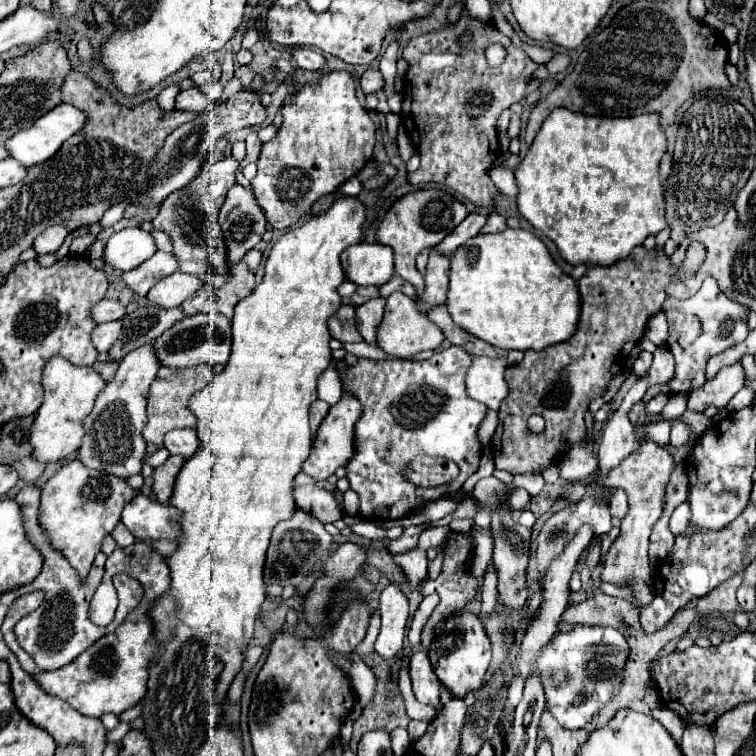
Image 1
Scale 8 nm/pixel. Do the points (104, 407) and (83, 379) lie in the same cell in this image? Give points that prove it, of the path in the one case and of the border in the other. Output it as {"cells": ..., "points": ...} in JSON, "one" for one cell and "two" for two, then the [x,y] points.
{"cells":"two","points":[[78,451],[84,437],[83,421],[91,414],[92,408],[95,406],[95,399],[107,386],[107,382]]}

